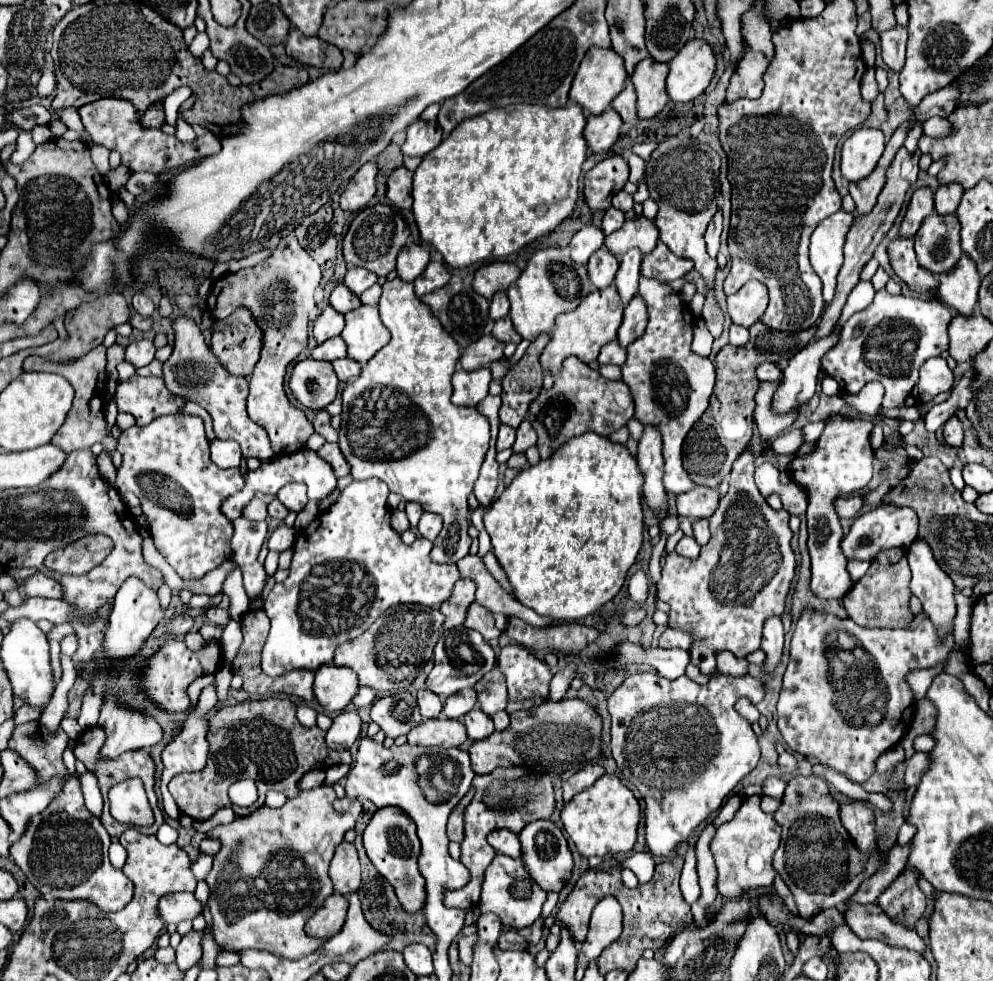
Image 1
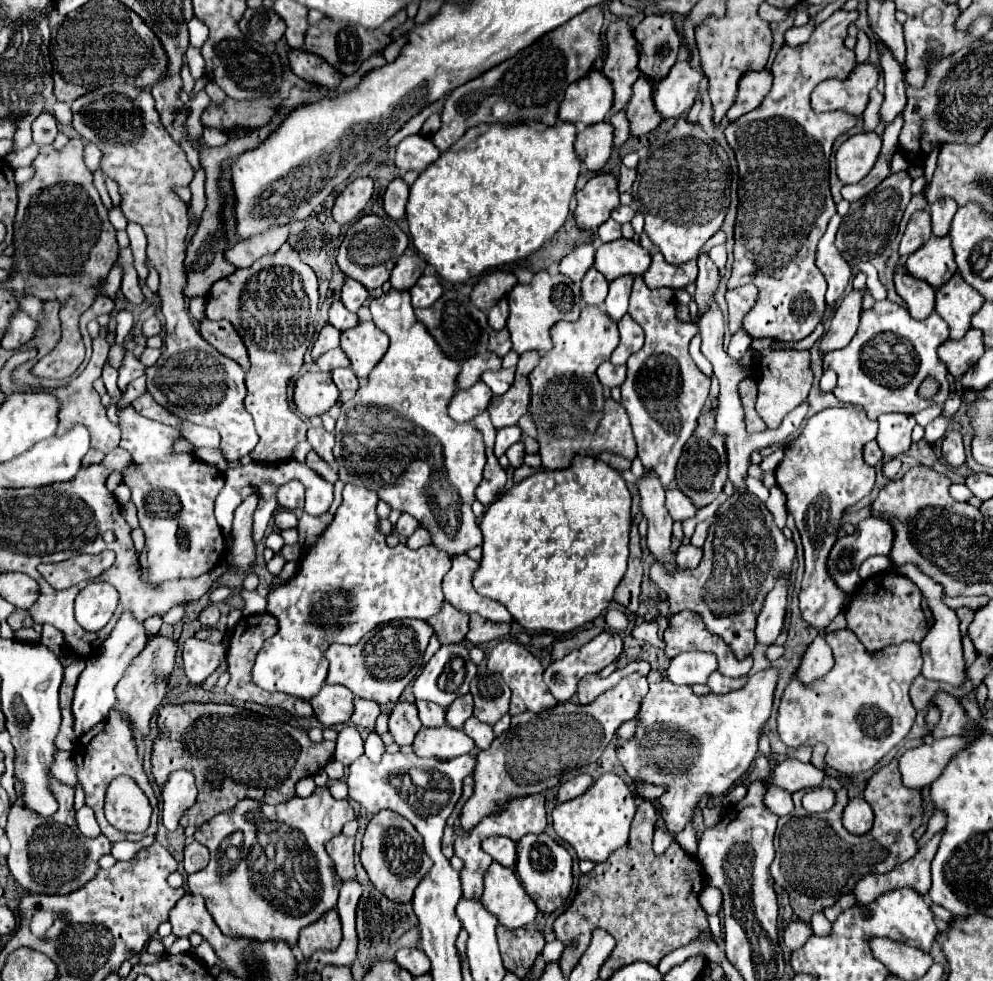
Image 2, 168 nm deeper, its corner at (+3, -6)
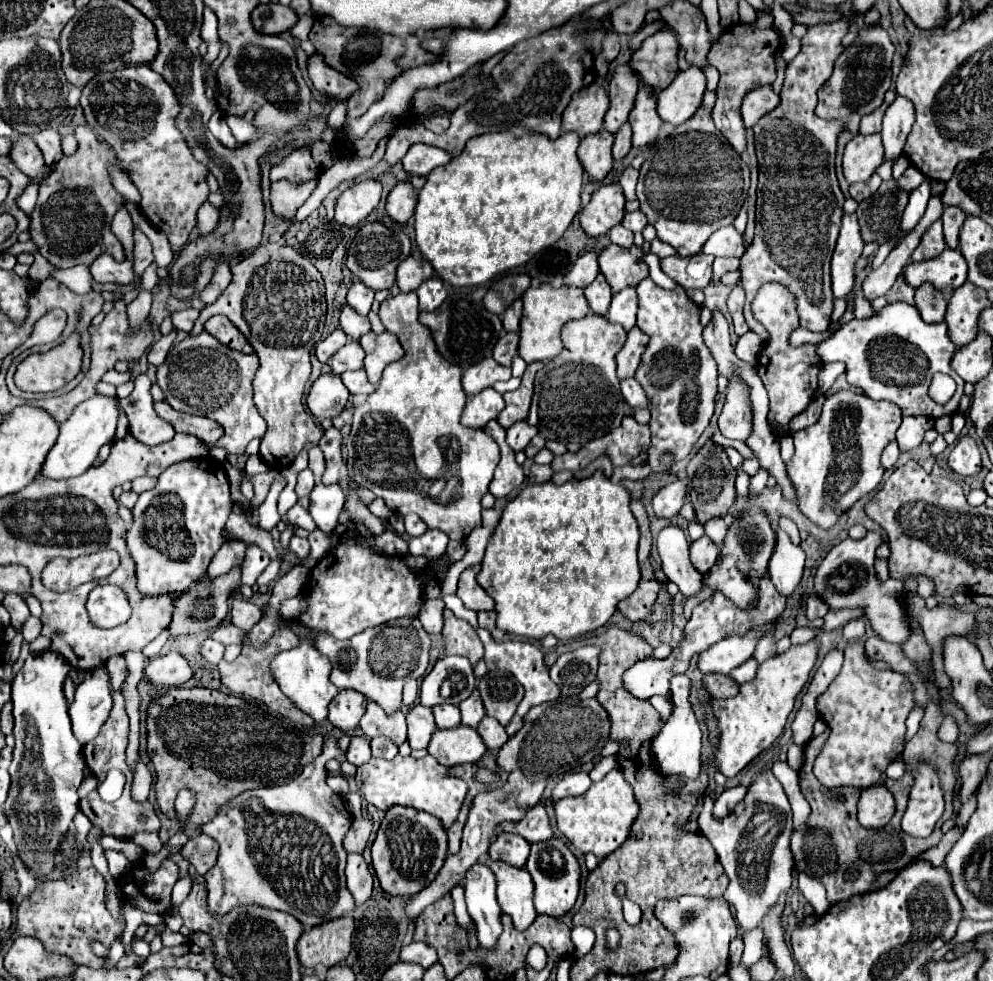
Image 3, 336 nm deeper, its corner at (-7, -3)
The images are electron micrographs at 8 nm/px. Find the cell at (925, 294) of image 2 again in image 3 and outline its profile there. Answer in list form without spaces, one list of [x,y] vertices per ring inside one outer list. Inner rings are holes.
[[[921,285],[915,289],[915,307],[925,323],[941,323],[945,319],[947,301],[933,285]]]

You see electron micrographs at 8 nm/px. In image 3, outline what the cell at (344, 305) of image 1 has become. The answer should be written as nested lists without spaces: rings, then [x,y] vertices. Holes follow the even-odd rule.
[[[349,305],[343,307],[341,317],[339,317],[339,325],[347,333],[347,337],[351,337],[353,341],[359,341],[361,335],[365,335],[365,333],[371,331],[369,319],[363,317],[363,315],[359,315],[359,313],[353,313],[353,309]]]

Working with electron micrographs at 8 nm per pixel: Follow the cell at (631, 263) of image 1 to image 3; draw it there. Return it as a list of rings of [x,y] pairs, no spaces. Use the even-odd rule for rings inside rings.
[[[623,289],[613,295],[613,301],[609,305],[607,321],[621,325],[625,331],[631,331],[635,327],[635,315],[637,315],[637,293],[635,289]]]

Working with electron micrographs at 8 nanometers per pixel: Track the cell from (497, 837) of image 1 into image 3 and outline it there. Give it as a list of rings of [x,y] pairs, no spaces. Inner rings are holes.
[[[499,833],[489,847],[489,857],[493,861],[505,861],[513,867],[525,867],[529,857],[529,843],[513,833]]]

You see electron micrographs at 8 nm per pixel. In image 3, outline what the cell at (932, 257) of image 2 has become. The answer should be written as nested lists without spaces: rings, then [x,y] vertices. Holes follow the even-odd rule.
[[[945,249],[939,257],[921,263],[909,263],[903,273],[907,285],[919,287],[931,283],[945,297],[949,297],[967,279],[967,263],[959,249]]]

